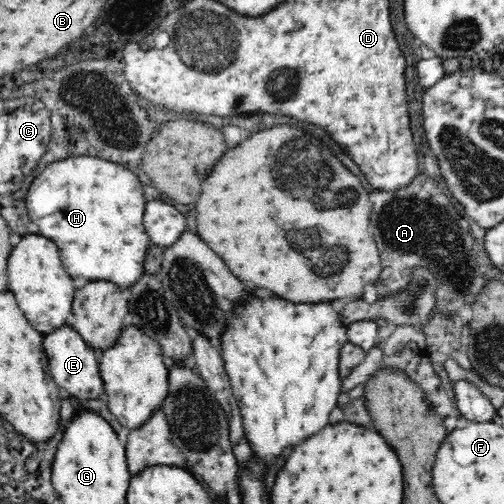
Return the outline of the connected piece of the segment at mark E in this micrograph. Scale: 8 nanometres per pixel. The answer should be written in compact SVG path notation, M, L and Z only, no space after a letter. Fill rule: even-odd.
M68 325L62 326L62 328L58 328L56 332L52 332L52 334L48 334L48 336L43 336L43 343L49 360L48 369L50 370L54 382L62 390L62 398L66 398L66 394L68 394L70 398L76 398L78 401L104 400L107 398L104 381L102 380L98 363L99 353L92 348L89 348L88 343L75 331L74 328Z

